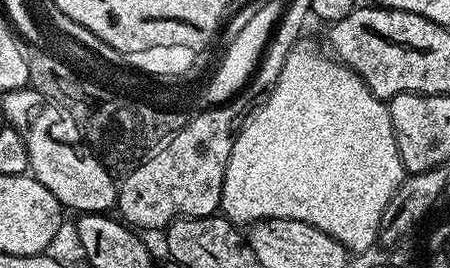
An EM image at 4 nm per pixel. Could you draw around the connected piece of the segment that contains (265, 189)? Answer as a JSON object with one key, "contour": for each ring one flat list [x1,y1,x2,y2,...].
{"contour":[[328,54,318,60,286,58,278,83,236,136,230,162,224,168,219,211,237,226,257,220,293,220,296,216,376,220,376,216,382,218,405,175,388,105,374,95,357,72]]}

